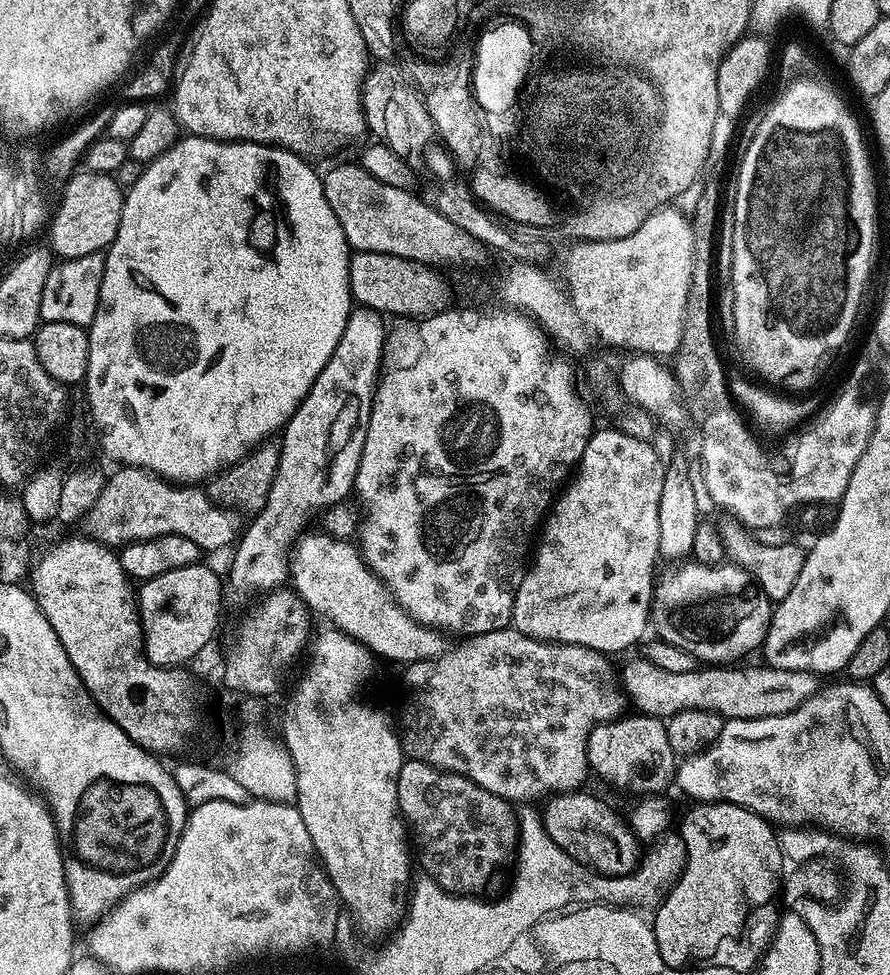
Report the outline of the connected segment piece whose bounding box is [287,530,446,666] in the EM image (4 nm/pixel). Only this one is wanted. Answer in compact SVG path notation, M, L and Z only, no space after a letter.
M323 530L312 531L305 531L293 544L287 575L290 577L291 587L302 597L313 613L321 612L328 619L325 621L331 622L347 636L353 636L354 639L359 640L377 657L385 656L388 660L397 660L400 666L407 666L419 660L434 660L444 653L446 650L445 633L439 628L428 628L427 625L420 624L412 617L396 600L392 591L384 584L384 580L364 560L355 543L344 538L330 536Z

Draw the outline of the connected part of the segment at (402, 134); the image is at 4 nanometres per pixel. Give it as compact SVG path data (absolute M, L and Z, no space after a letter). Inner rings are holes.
M390 63L377 64L377 68L376 65L369 67L362 89L367 127L376 135L374 137L379 138L403 158L411 158L415 152L423 153L433 143L432 138L434 140L434 127L425 101L416 90L407 86L405 75L394 70Z

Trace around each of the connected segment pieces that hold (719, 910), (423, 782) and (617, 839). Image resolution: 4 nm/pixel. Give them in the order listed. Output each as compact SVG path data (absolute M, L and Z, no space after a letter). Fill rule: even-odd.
M714 800L696 802L691 807L678 827L685 843L687 860L671 887L676 892L706 892L706 896L702 896L702 912L708 918L700 920L700 936L702 942L708 942L715 948L740 936L740 924L744 924L748 904L756 908L756 904L766 906L764 900L772 903L768 899L768 892L773 892L772 868L782 868L780 840L776 836L777 829L769 821L741 804ZM721 924L730 926L725 934L719 928Z
M411 758L405 759L396 789L400 815L410 829L415 851L420 851L419 867L421 864L423 871L449 893L481 893L496 867L515 857L517 813L505 797L494 795L466 776L442 772Z
M577 790L553 795L547 801L549 804L545 808L543 806L543 820L551 838L557 842L558 846L564 848L581 863L595 869L597 872L603 872L610 876L625 875L627 872L635 870L642 855L642 844L632 833L632 827L628 825L627 819L621 813L619 816L606 801L599 800L598 797L591 796L590 793L584 791Z

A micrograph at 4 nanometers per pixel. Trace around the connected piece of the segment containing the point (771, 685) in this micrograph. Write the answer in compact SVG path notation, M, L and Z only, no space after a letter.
M647 658L639 659L625 662L624 672L622 668L622 688L630 697L631 703L632 700L636 703L635 711L637 713L657 718L667 718L687 708L706 708L729 720L777 716L792 708L797 708L806 697L812 696L820 686L819 677L808 671L786 670L771 666L759 668L756 664L748 664L745 668L735 668L737 666L735 663L720 662L715 666L697 666L693 672L686 674L674 674L674 670L666 670Z

